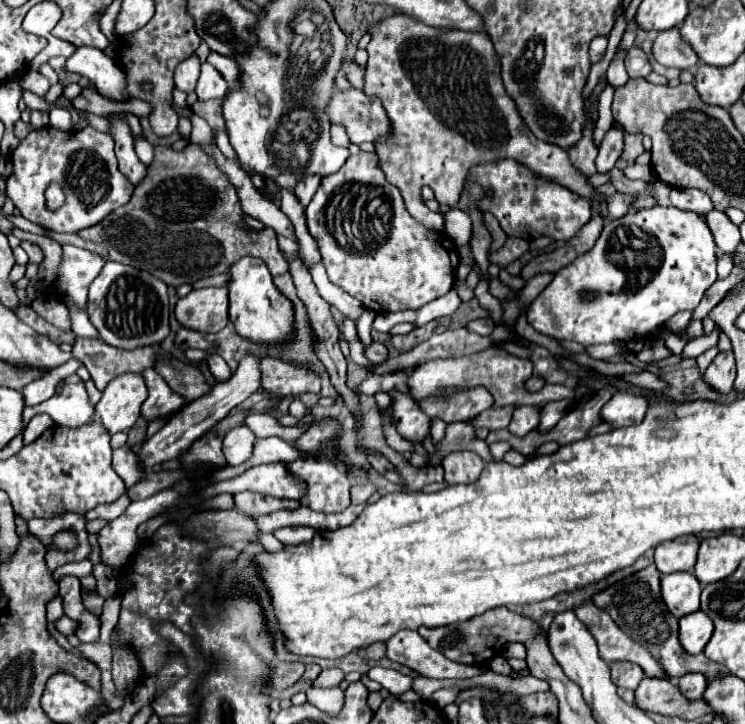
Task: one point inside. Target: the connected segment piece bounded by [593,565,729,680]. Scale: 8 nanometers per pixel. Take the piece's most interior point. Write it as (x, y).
(635, 603)

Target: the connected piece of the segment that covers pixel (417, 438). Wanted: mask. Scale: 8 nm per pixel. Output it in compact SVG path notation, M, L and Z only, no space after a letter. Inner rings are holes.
M399 391L389 393L391 395L391 413L397 421L397 431L403 439L423 445L423 441L429 437L431 429L431 417L427 417L419 405Z

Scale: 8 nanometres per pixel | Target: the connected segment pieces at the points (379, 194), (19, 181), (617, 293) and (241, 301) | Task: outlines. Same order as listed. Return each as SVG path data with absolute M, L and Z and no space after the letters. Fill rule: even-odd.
M375 153L351 155L337 173L323 177L305 215L309 233L317 241L331 283L347 291L371 311L419 309L445 295L455 283L455 269L459 265L457 245L443 231L427 229L409 215L399 189L389 185L381 169L377 169Z
M53 127L35 129L21 141L21 147L17 147L11 161L15 171L7 179L7 197L25 219L57 233L77 233L97 225L113 209L125 205L135 189L117 169L113 139L93 127L67 133ZM53 181L57 181L67 195L67 203L59 211L49 211L45 207L45 189Z
M653 207L641 213L627 213L621 219L605 221L603 233L589 253L583 253L567 267L559 269L553 281L537 295L527 309L527 321L539 333L559 341L575 341L585 347L645 339L677 311L693 311L703 293L717 281L717 245L705 217L677 207Z
M243 257L229 267L229 319L237 333L251 341L279 341L293 331L293 307L271 281L271 273L261 259Z

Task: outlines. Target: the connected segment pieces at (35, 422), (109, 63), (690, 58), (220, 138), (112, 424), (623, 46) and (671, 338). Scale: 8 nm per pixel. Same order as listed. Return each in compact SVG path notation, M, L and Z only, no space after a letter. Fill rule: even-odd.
M35 415L29 423L27 423L27 427L25 427L25 431L23 431L23 441L25 443L33 443L45 429L49 429L49 427L53 427L53 419L51 417L45 417L45 415Z
M79 47L75 55L67 59L65 71L87 77L97 87L97 91L111 101L129 101L129 95L125 91L127 75L123 67L99 49Z
M677 27L657 33L653 43L653 55L661 65L679 67L679 69L691 69L699 61L699 57L689 47L689 43L681 39Z
M217 131L215 142L220 151L227 157L232 159L238 166L239 162L237 161L237 157L235 155L234 149L231 147L229 143L229 138L224 131Z
M125 373L109 381L95 413L101 425L111 433L129 431L139 419L139 407L147 399L147 387L141 375Z
M633 18L630 23L627 23L627 27L625 29L625 33L623 33L623 39L621 39L621 43L619 43L619 49L621 51L629 51L631 47L633 47L633 41L635 41L635 31L637 31L637 23Z
M674 333L669 334L664 340L665 346L675 355L680 354L685 346L685 341L675 335Z

